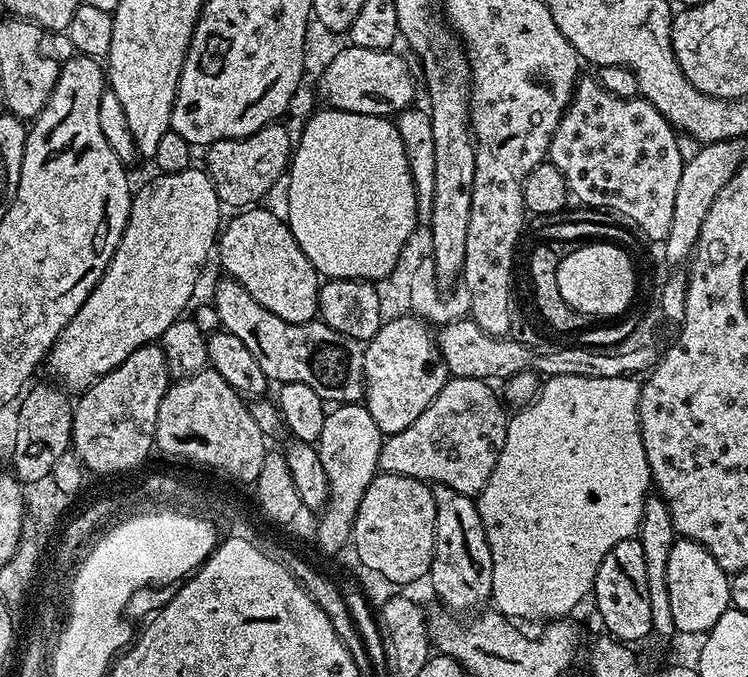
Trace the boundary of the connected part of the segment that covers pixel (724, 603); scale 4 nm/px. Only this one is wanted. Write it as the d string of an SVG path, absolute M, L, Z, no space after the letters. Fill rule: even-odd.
M678 538L672 543L670 550L670 562L666 566L666 582L670 590L670 612L676 632L700 632L707 634L708 631L722 618L724 612L729 611L732 604L732 589L730 587L730 576L720 569L721 561L711 556L696 540L685 540Z

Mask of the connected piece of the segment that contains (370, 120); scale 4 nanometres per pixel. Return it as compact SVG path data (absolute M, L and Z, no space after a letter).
M324 106L321 112L316 112L308 120L308 125L304 128L304 133L301 136L298 136L298 139L294 144L294 151L292 153L292 159L290 161L290 167L286 173L286 184L288 180L288 216L286 215L286 226L292 232L292 239L295 240L296 244L302 250L302 254L306 254L309 264L316 269L317 273L321 277L331 278L333 280L359 280L361 278L376 278L372 276L384 276L392 267L396 264L396 259L400 256L400 251L404 248L404 243L412 236L412 231L416 228L416 220L418 220L418 213L416 209L416 190L414 178L411 176L410 164L407 162L408 154L407 150L404 148L403 138L400 137L400 132L397 128L397 125L393 123L389 117L386 116L371 116L370 114L358 113L351 110L345 110L340 106Z

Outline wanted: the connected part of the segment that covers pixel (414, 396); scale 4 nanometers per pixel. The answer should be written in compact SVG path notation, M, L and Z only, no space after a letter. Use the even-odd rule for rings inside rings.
M407 315L389 324L388 321L381 323L378 334L367 341L364 349L366 412L384 434L409 427L439 395L450 377L437 337L428 333L429 325L415 315Z

